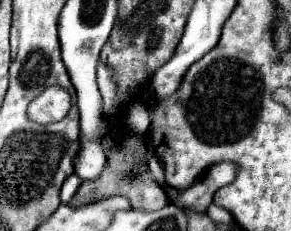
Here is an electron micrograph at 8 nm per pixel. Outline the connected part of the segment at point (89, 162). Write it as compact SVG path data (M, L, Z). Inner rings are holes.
M80 137L80 153L76 153L74 161L74 173L78 173L80 179L96 179L106 163L106 153L100 141L84 141Z

